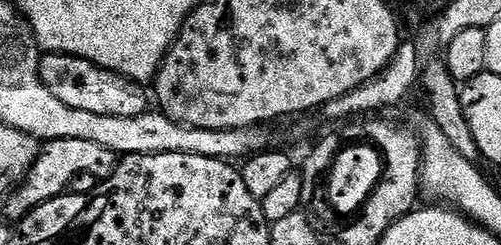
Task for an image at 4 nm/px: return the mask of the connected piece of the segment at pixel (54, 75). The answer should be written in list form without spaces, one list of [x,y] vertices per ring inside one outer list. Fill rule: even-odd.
[[[43,53],[38,75],[53,94],[68,104],[68,108],[76,108],[80,112],[96,112],[96,116],[140,116],[147,113],[147,87],[143,83],[100,68],[83,58],[71,54]]]

